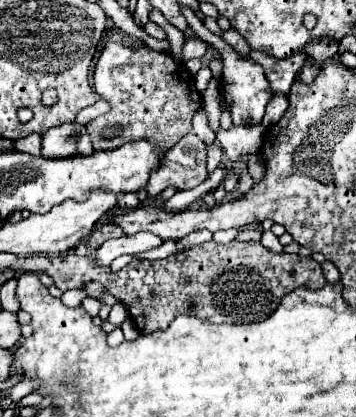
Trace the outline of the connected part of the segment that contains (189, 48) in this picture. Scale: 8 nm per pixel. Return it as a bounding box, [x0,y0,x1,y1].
[182,37,208,61]

